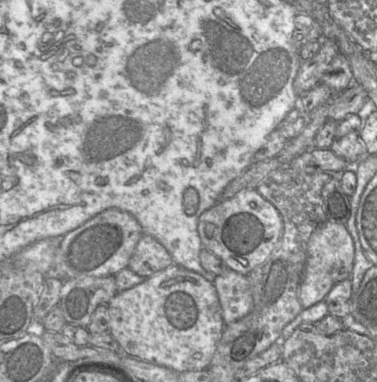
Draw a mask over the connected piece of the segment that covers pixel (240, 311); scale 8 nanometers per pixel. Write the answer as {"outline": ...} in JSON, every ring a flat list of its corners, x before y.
{"outline":[[227,269,224,274,215,277,214,286,222,309,224,327,250,313,254,300,248,275]]}

